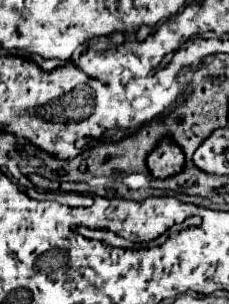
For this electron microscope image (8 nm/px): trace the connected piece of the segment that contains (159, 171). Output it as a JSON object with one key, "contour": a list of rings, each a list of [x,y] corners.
{"contour":[[[169,136],[163,138],[147,156],[147,168],[153,174],[153,178],[169,178],[183,168],[183,150],[179,144],[175,144]]]}

